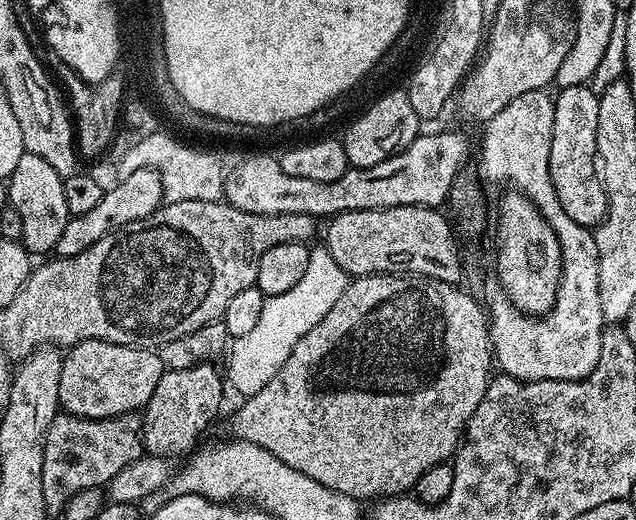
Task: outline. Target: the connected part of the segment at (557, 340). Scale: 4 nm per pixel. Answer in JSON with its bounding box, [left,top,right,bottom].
[478,90,604,383]

